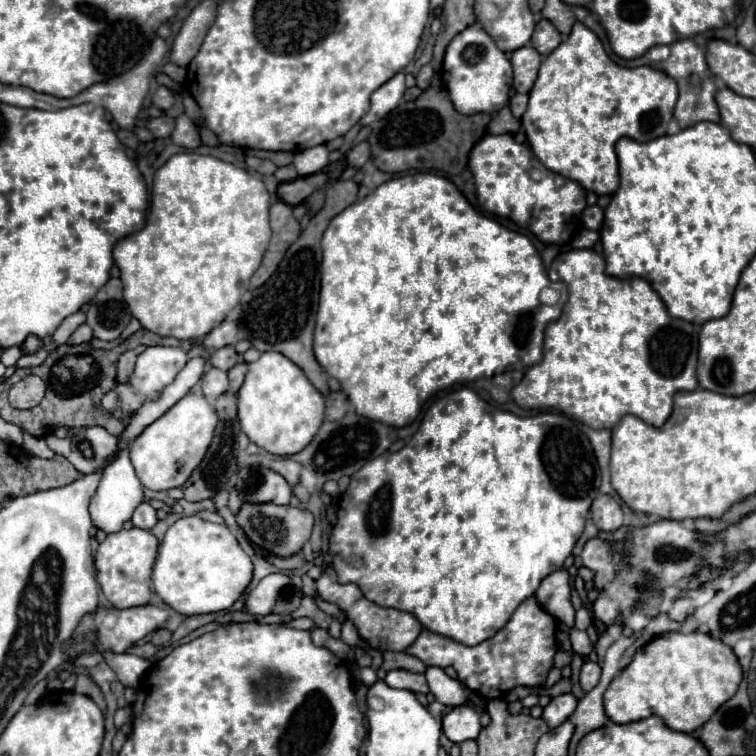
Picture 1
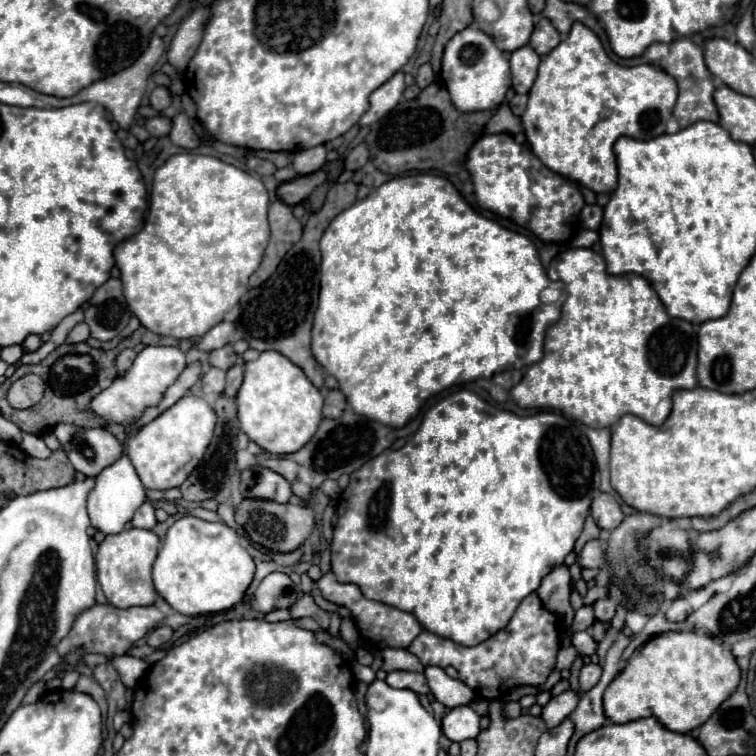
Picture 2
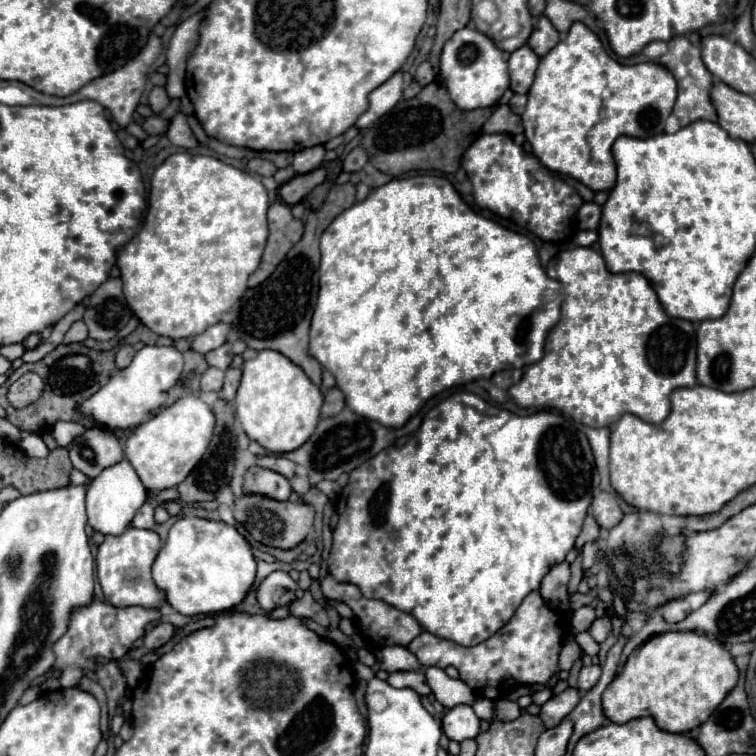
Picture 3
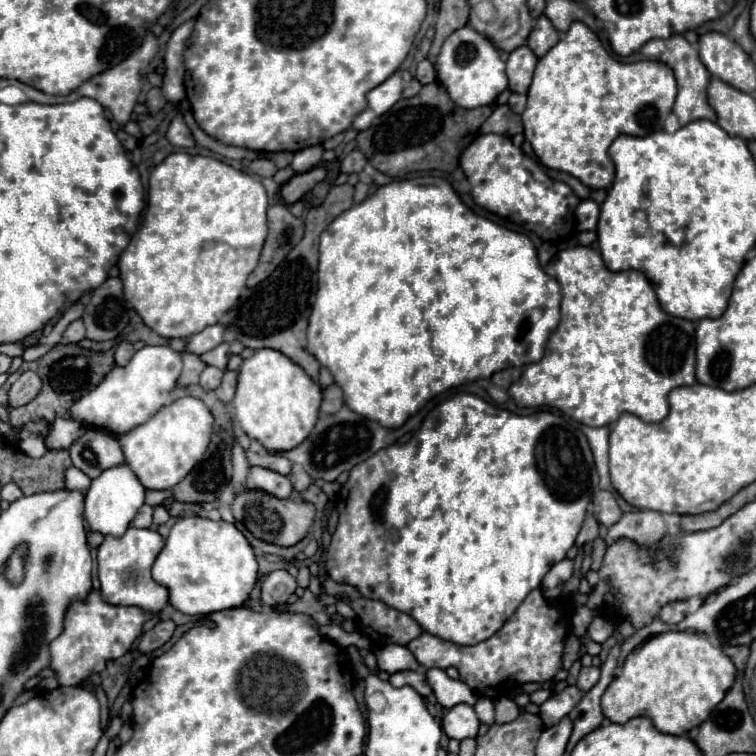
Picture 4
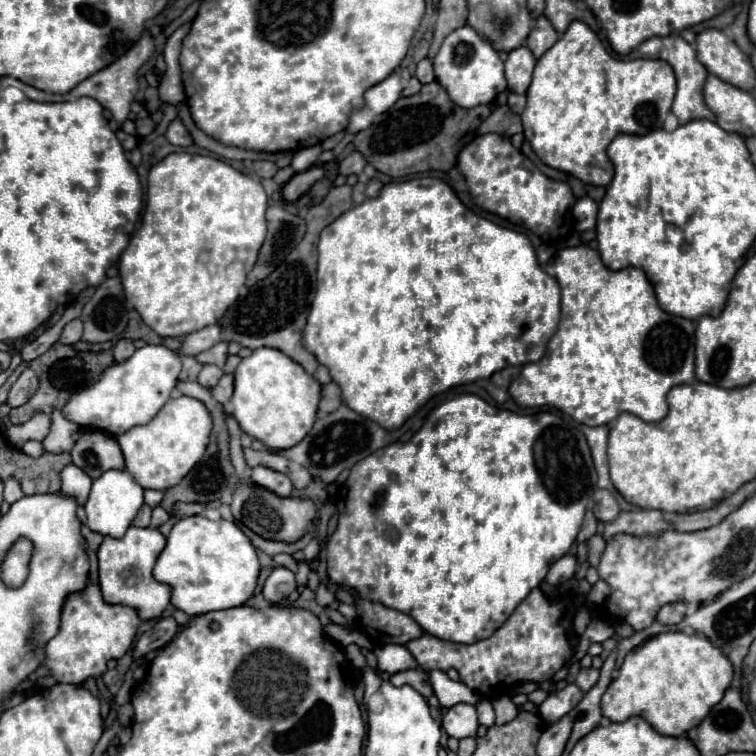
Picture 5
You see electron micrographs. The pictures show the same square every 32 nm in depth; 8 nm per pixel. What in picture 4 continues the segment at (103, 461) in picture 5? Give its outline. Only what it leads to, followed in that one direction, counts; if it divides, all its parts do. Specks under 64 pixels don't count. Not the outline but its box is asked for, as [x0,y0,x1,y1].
[70,428,124,478]

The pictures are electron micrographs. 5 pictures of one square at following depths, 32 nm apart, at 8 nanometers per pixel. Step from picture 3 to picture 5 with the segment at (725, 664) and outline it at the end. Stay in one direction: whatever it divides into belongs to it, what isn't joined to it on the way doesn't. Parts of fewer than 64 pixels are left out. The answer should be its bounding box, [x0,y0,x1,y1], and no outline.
[602,632,732,736]

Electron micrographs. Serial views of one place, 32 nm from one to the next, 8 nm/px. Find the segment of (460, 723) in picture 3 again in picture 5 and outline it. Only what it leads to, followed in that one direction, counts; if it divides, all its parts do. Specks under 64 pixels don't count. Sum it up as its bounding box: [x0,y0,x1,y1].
[442,704,478,738]

